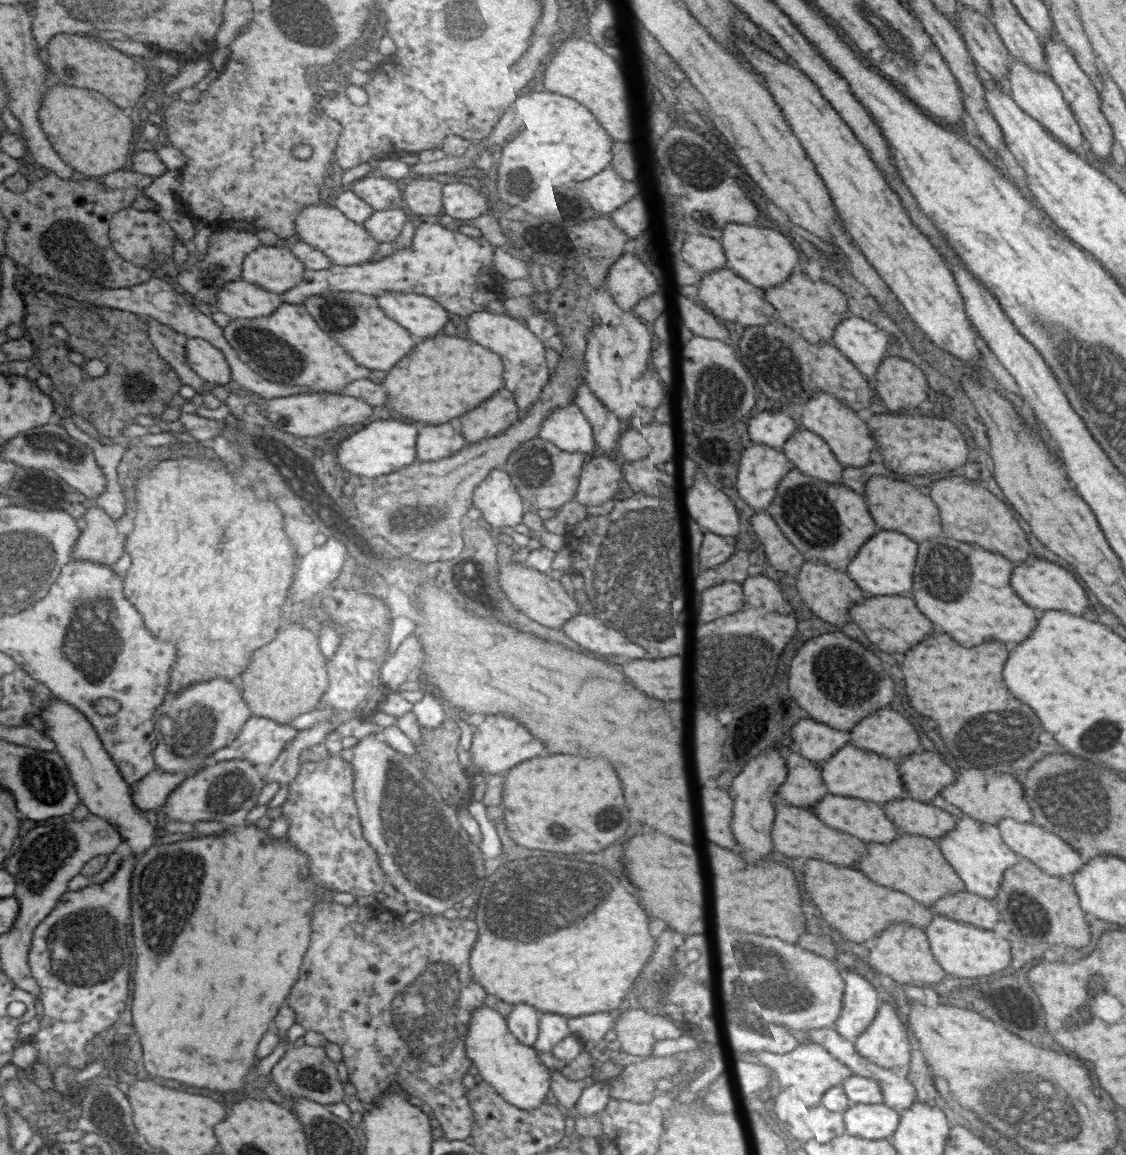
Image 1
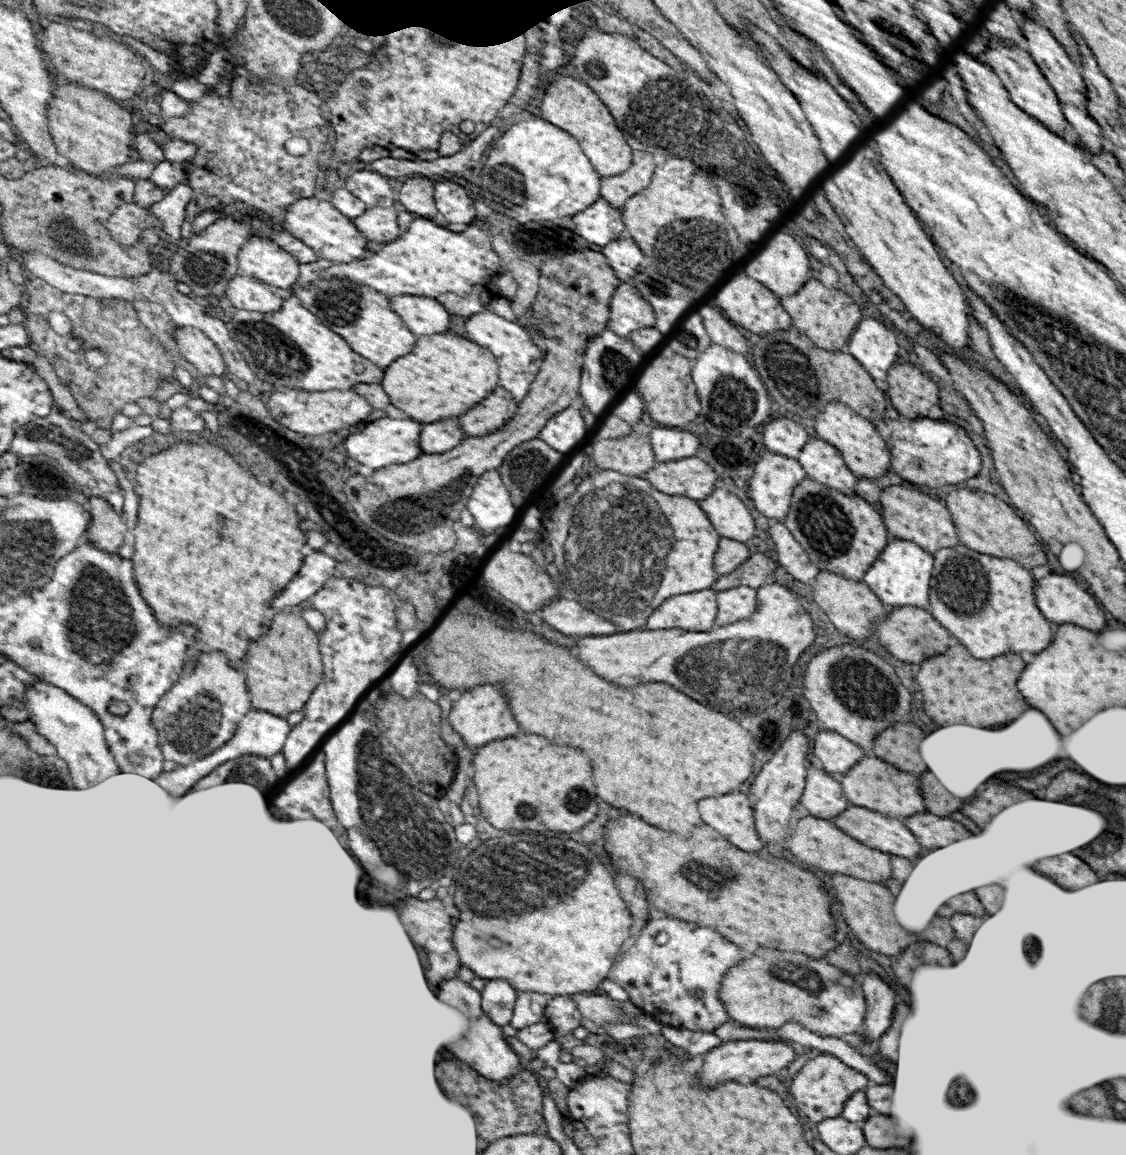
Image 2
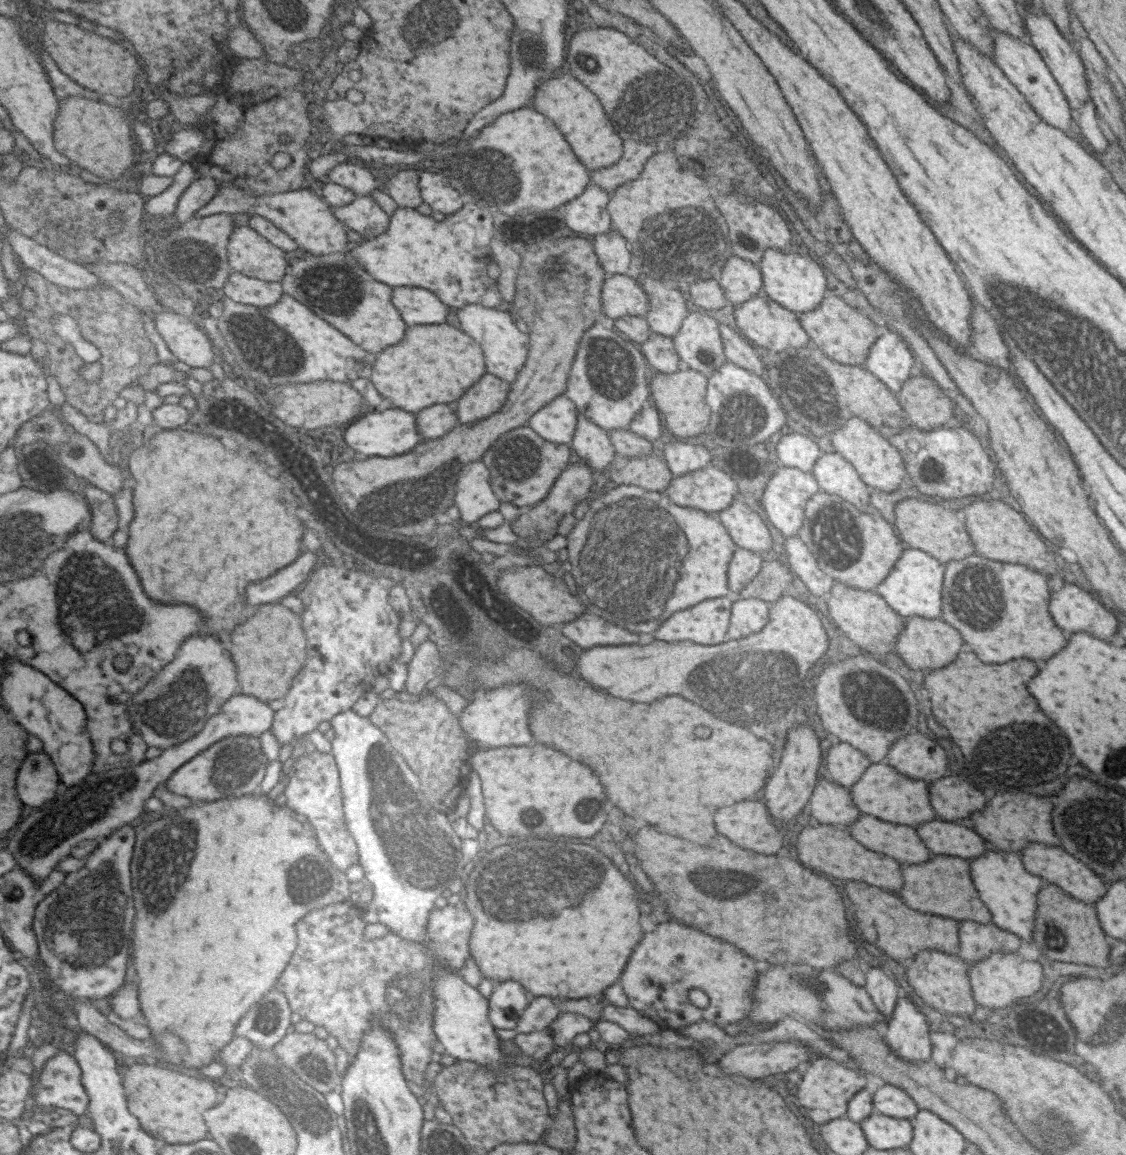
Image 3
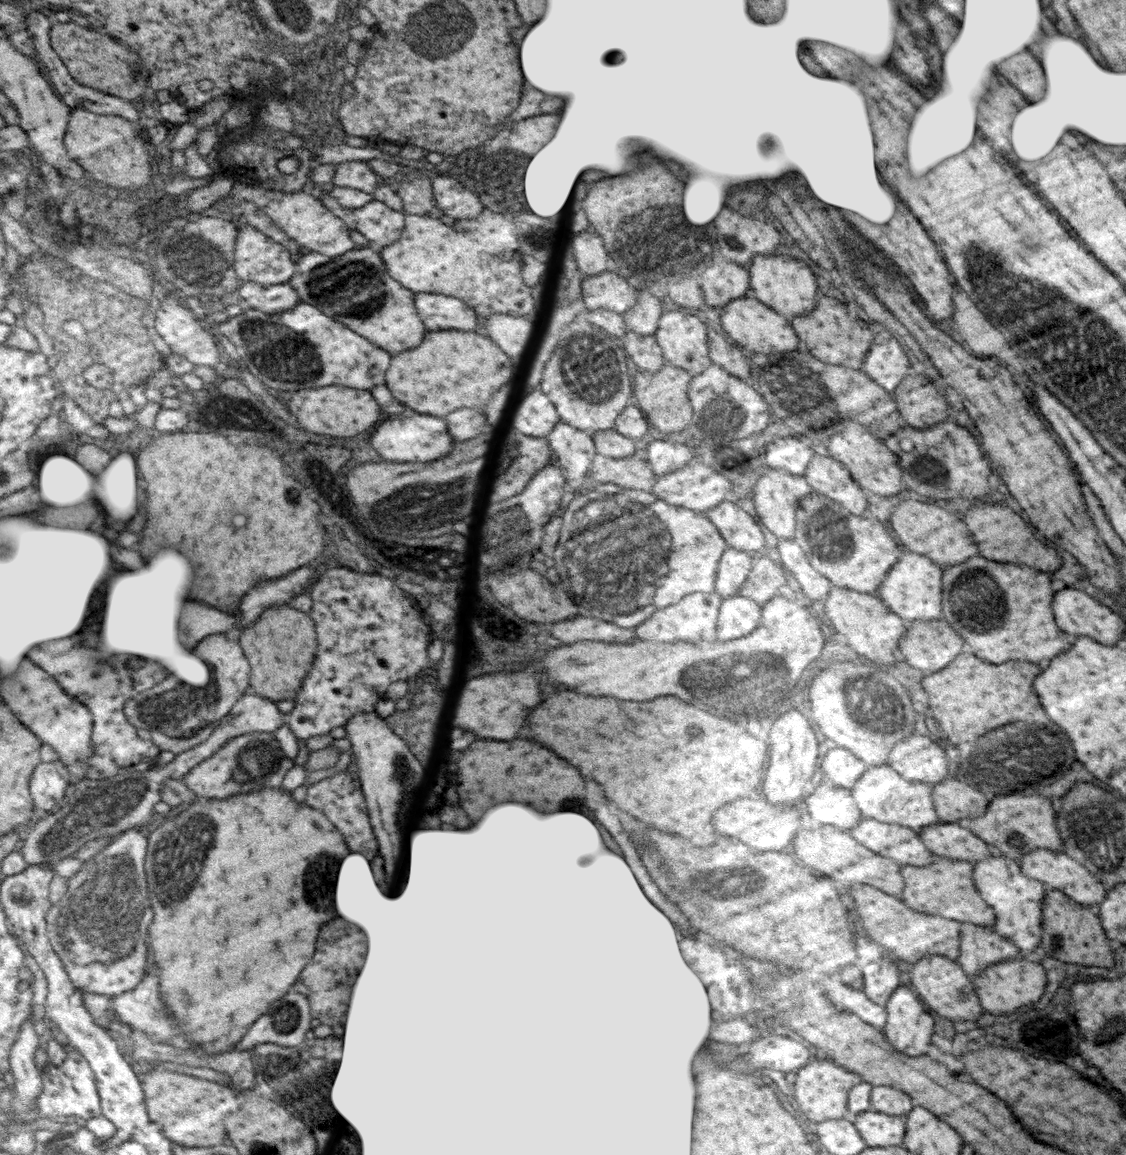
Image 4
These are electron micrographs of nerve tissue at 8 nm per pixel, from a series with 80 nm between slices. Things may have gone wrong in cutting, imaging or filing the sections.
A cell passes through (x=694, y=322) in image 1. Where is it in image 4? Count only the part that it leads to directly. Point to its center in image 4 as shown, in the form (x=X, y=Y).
(x=721, y=353)

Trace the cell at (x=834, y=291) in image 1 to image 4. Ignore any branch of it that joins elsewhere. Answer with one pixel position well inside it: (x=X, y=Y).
(x=827, y=334)

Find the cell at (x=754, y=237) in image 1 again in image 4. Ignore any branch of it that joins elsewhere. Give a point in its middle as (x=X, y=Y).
(x=785, y=284)

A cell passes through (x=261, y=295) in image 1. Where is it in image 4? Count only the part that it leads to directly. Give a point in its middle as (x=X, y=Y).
(x=269, y=299)

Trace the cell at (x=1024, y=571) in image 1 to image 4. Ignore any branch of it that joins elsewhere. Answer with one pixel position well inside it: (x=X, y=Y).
(x=1077, y=614)

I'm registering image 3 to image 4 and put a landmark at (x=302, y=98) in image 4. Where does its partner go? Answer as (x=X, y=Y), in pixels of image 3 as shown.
(x=292, y=95)

